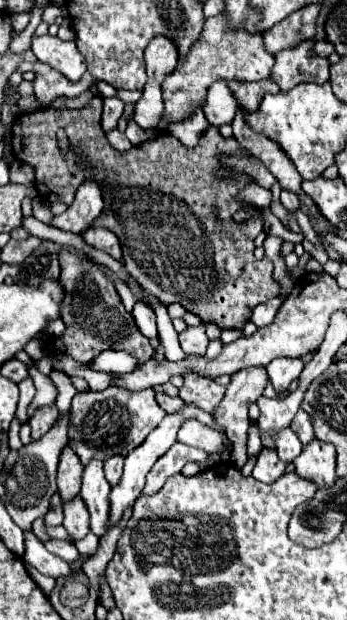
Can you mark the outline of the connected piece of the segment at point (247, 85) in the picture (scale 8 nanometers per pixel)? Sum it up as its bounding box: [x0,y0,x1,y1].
[229,78,279,112]

